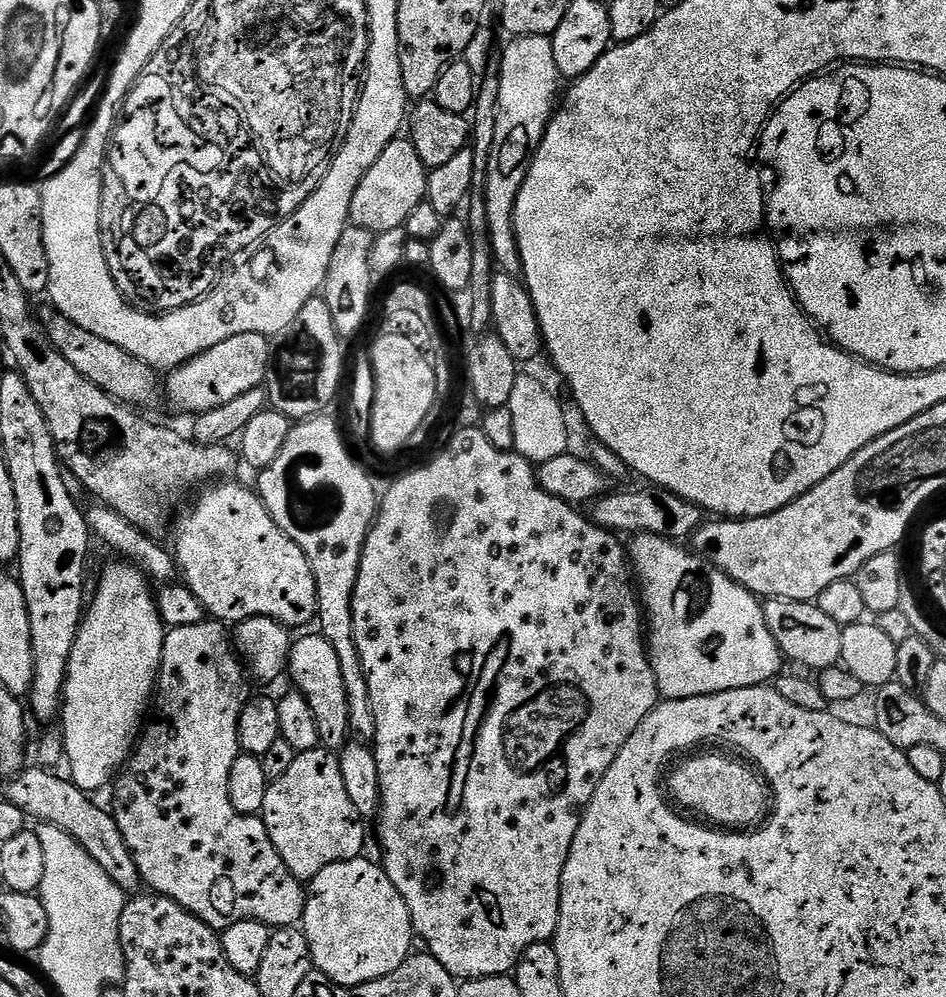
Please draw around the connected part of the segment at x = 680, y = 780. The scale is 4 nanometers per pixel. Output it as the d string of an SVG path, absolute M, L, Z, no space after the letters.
M696 756L673 770L672 777L669 780L667 777L666 788L667 791L668 788L672 791L673 801L676 799L682 807L713 820L708 821L713 825L723 826L728 830L743 829L740 828L743 824L756 826L766 816L766 808L764 812L766 784L747 763L744 764L739 764L728 756Z

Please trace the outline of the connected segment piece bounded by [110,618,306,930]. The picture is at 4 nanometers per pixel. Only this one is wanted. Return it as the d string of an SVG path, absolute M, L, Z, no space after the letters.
M206 618L194 626L178 626L168 628L164 638L164 660L160 663L160 674L156 682L154 693L154 708L156 704L156 721L149 723L143 729L138 743L130 757L125 763L122 771L115 777L114 789L116 797L110 803L111 811L118 822L118 830L122 830L122 838L126 838L126 846L130 846L134 862L140 871L141 881L148 884L157 896L165 896L178 906L182 906L190 914L194 914L206 926L223 930L234 926L234 922L243 920L257 920L275 930L296 926L304 919L304 901L306 899L306 888L301 881L286 870L286 862L274 850L270 842L270 834L266 830L263 819L260 816L243 816L238 810L234 810L234 802L230 802L230 766L234 766L237 756L241 755L240 743L238 742L238 718L242 714L242 706L246 706L250 695L248 689L249 677L246 675L244 664L238 659L234 651L233 641L230 639L229 629L223 623L211 618Z

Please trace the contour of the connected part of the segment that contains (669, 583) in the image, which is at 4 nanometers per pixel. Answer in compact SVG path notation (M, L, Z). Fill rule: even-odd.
M649 532L633 535L631 540L632 545L629 543L626 551L646 613L648 661L652 663L663 699L722 696L730 690L759 688L781 675L783 668L780 667L786 664L786 657L778 642L774 642L774 634L770 634L770 626L766 626L764 605L754 593L677 541Z

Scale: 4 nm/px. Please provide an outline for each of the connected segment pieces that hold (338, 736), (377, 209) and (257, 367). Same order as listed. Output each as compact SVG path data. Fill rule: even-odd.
M319 634L297 639L291 645L286 672L296 683L293 684L295 691L301 692L306 702L310 702L310 710L314 710L321 745L329 750L343 748L350 736L350 704L346 702L346 685L342 682L342 669L334 646Z
M398 138L382 150L382 155L370 170L366 170L366 178L362 178L358 190L354 190L354 202L350 202L348 219L354 226L362 226L362 230L385 232L404 227L406 218L414 211L414 206L425 203L428 194L429 169L424 167L422 158L418 158L418 150L414 150L411 139Z
M251 332L226 338L226 342L210 346L210 350L167 373L168 400L174 407L192 412L191 414L226 406L226 402L238 398L238 394L246 394L246 390L254 390L265 383L271 353L272 346L268 336Z

